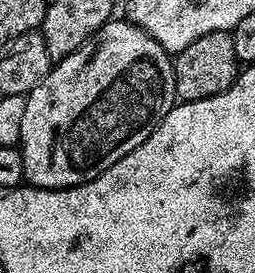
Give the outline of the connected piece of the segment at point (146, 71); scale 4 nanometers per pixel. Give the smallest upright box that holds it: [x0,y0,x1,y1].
[20,19,176,189]

